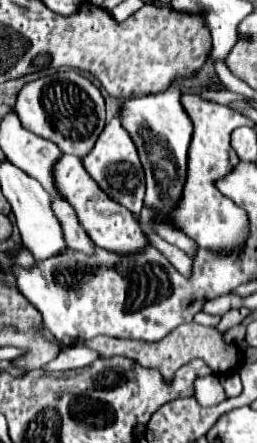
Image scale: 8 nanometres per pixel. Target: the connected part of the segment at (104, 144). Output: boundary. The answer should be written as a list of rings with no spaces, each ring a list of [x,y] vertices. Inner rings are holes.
[[[112,119],[104,127],[94,149],[86,157],[82,157],[82,165],[88,171],[88,175],[102,187],[102,191],[108,193],[108,197],[112,201],[130,209],[136,217],[140,215],[140,209],[144,205],[144,191],[146,191],[144,169],[142,169],[142,163],[138,159],[138,151],[134,147],[130,135],[126,133],[126,129],[120,125],[118,119]]]

